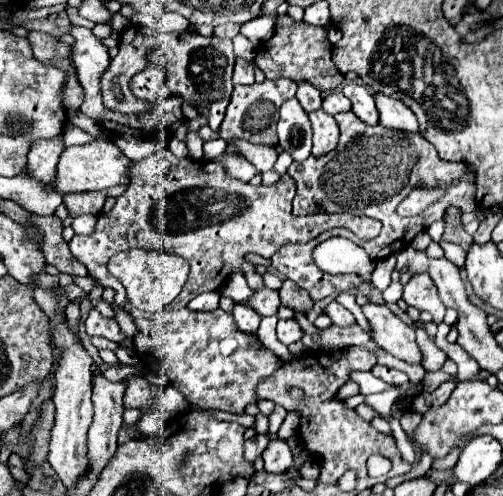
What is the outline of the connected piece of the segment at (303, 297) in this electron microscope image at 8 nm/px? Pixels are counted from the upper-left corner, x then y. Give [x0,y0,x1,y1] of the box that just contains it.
[279,280,313,312]

